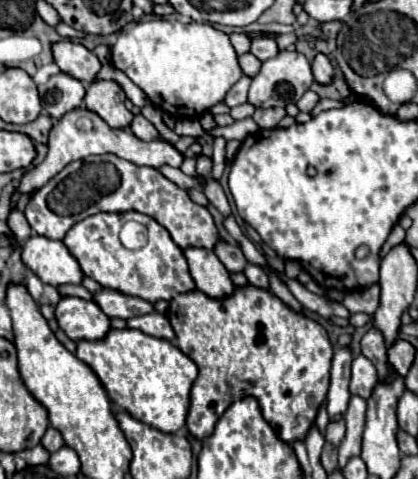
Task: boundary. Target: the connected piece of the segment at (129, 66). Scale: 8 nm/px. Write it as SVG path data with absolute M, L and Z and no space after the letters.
M154 19L136 23L128 31L118 33L116 45L112 45L112 63L116 69L124 71L146 95L148 99L160 107L162 111L170 113L174 119L180 117L200 117L212 105L222 103L228 89L242 77L242 69L238 65L238 57L226 33L218 31L208 23L180 23L180 21L166 21Z

